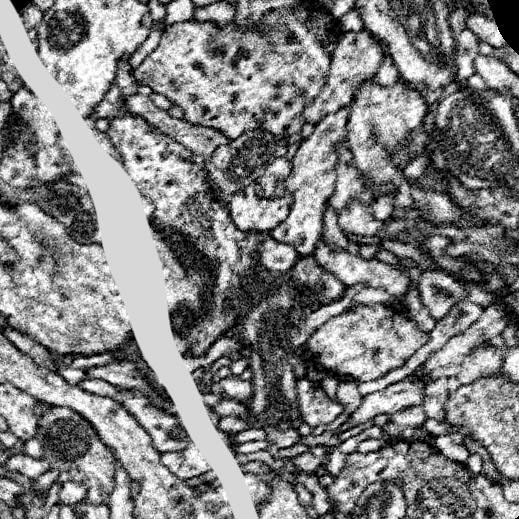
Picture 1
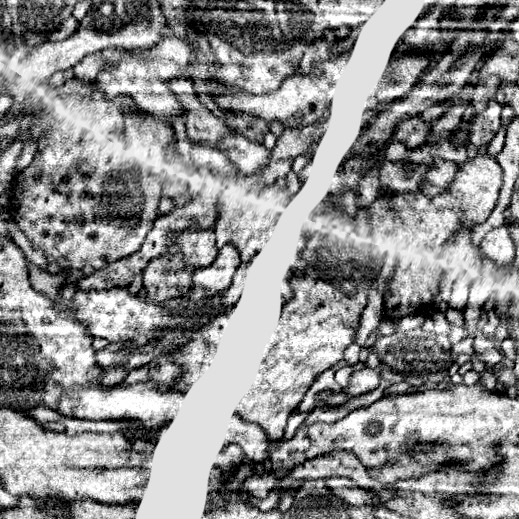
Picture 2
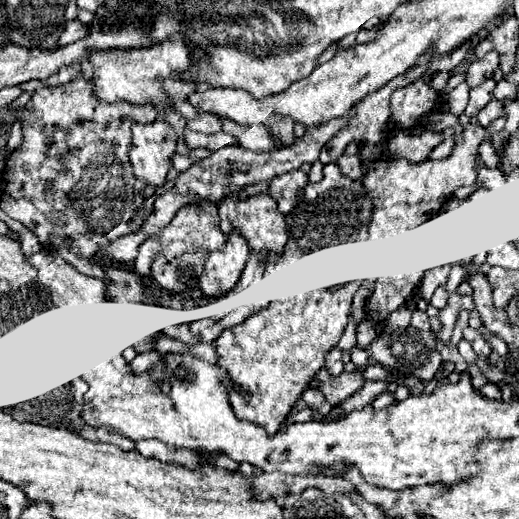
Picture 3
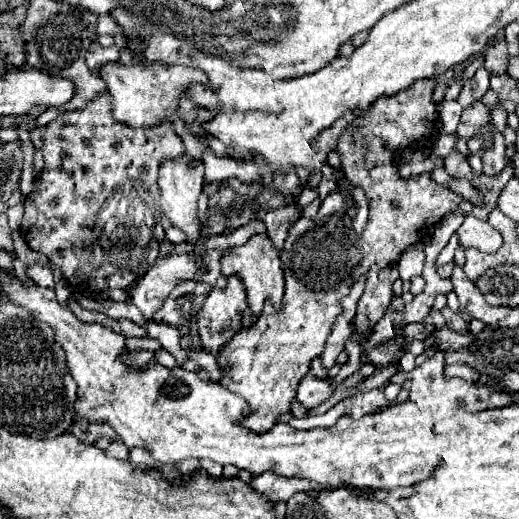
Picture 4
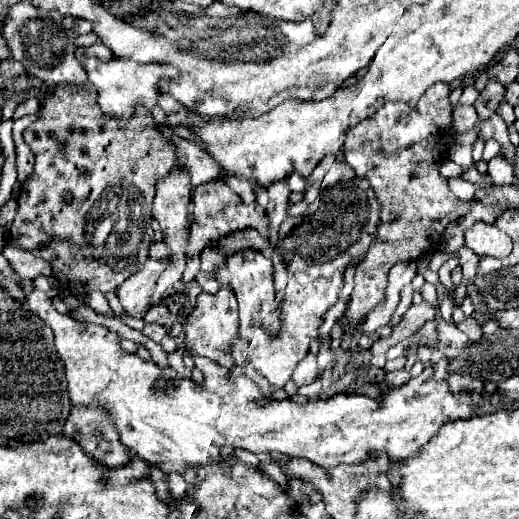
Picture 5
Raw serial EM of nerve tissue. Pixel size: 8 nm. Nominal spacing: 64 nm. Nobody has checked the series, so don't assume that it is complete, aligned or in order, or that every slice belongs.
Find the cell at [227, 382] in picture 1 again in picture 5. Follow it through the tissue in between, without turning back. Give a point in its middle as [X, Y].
[305, 373]

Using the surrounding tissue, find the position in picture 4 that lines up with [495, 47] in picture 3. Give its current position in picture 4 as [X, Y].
[484, 60]

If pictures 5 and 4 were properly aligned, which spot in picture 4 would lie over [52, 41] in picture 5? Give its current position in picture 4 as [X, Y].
[62, 43]

